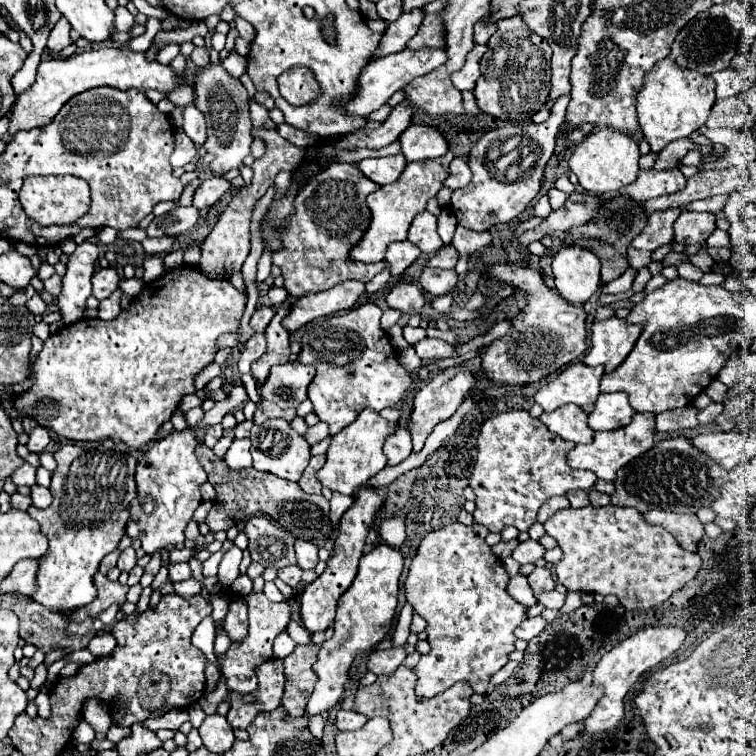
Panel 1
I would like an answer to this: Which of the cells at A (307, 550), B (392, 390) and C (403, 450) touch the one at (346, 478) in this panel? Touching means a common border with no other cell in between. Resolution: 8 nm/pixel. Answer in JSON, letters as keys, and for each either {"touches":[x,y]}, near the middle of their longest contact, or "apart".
{"A":"apart","B":{"touches":[355,418]},"C":{"touches":[383,444]}}

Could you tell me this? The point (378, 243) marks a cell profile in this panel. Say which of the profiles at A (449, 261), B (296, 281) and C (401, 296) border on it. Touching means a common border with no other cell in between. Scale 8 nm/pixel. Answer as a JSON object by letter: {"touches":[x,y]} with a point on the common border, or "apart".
{"A":"apart","B":{"touches":[363,230]},"C":"apart"}

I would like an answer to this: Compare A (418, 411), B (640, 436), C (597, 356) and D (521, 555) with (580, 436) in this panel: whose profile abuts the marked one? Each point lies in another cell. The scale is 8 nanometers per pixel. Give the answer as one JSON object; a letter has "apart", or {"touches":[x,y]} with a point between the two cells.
{"A":"apart","B":{"touches":[586,443]},"C":"apart","D":"apart"}

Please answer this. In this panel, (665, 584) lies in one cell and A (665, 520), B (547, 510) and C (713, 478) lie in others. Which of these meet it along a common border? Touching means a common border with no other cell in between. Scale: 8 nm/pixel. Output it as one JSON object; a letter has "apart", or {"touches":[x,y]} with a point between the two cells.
{"A":{"touches":[665,529]},"B":{"touches":[556,512]},"C":{"touches":[627,506]}}

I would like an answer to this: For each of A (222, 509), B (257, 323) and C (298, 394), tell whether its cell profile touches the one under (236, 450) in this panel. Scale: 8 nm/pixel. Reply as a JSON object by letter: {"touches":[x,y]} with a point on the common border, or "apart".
{"A":{"touches":[235,468]},"B":"apart","C":"apart"}

